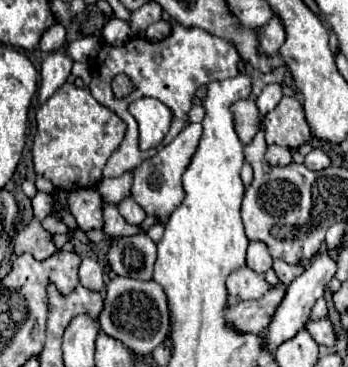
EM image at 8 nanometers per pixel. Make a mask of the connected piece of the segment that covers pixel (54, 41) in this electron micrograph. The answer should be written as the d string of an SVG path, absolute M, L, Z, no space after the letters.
M55 22L51 28L47 28L39 40L39 48L45 52L55 52L63 44L65 44L65 28L59 22Z

